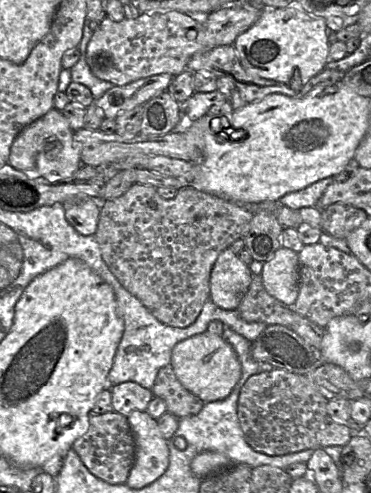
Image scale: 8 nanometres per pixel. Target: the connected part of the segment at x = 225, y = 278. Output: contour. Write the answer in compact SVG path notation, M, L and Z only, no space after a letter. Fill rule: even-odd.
M230 247L217 257L210 274L210 298L219 307L234 310L241 303L252 280L249 267Z

